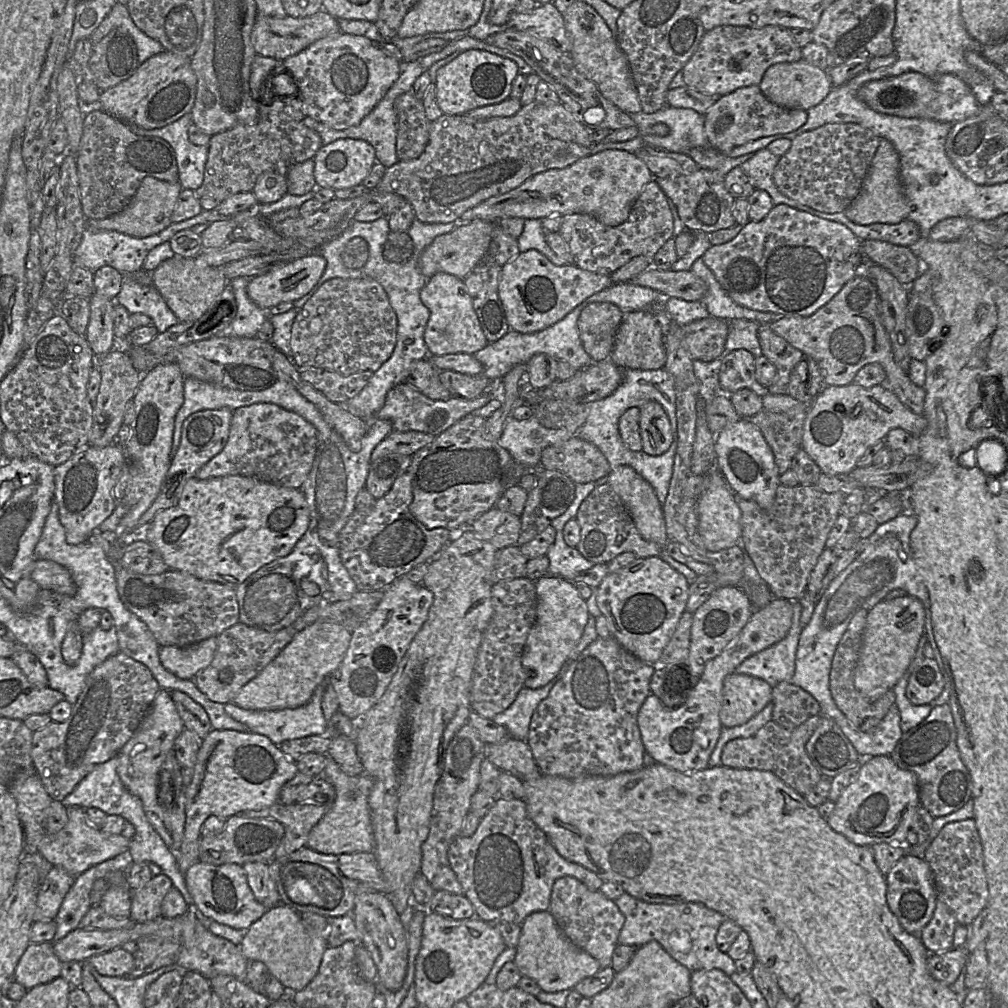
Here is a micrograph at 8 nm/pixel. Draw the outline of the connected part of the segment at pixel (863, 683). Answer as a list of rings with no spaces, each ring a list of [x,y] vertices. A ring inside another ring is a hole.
[[[907,594],[875,605],[866,619],[854,674],[855,688],[866,695],[892,689],[911,663],[924,630],[925,608],[918,598]]]

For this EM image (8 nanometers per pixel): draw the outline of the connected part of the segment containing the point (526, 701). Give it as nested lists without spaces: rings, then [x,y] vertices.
[[[567,658],[558,674],[546,685],[537,689],[524,686],[514,702],[506,710],[494,716],[492,720],[505,727],[512,738],[526,741],[534,711],[539,703],[548,696],[553,686],[561,679],[559,676],[572,662],[573,660]]]

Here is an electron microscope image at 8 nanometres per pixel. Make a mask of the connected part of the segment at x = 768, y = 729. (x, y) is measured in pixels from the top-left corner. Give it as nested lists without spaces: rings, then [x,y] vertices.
[[[815,715],[794,729],[786,729],[771,719],[754,735],[730,740],[723,748],[721,763],[731,768],[770,771],[804,796],[823,778],[805,750],[805,745],[817,727],[819,720],[820,715]]]

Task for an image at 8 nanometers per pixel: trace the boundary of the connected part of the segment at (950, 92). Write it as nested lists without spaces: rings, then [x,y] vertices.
[[[906,72],[895,77],[867,82],[859,88],[857,95],[871,109],[883,114],[928,118],[952,125],[976,115],[982,107],[970,86],[954,74],[929,77],[918,72]]]

